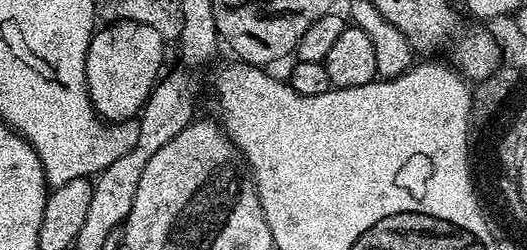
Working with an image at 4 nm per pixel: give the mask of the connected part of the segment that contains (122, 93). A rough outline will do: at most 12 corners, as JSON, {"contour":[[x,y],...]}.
{"contour":[[123,19],[92,34],[87,93],[104,122],[139,117],[162,33]]}

